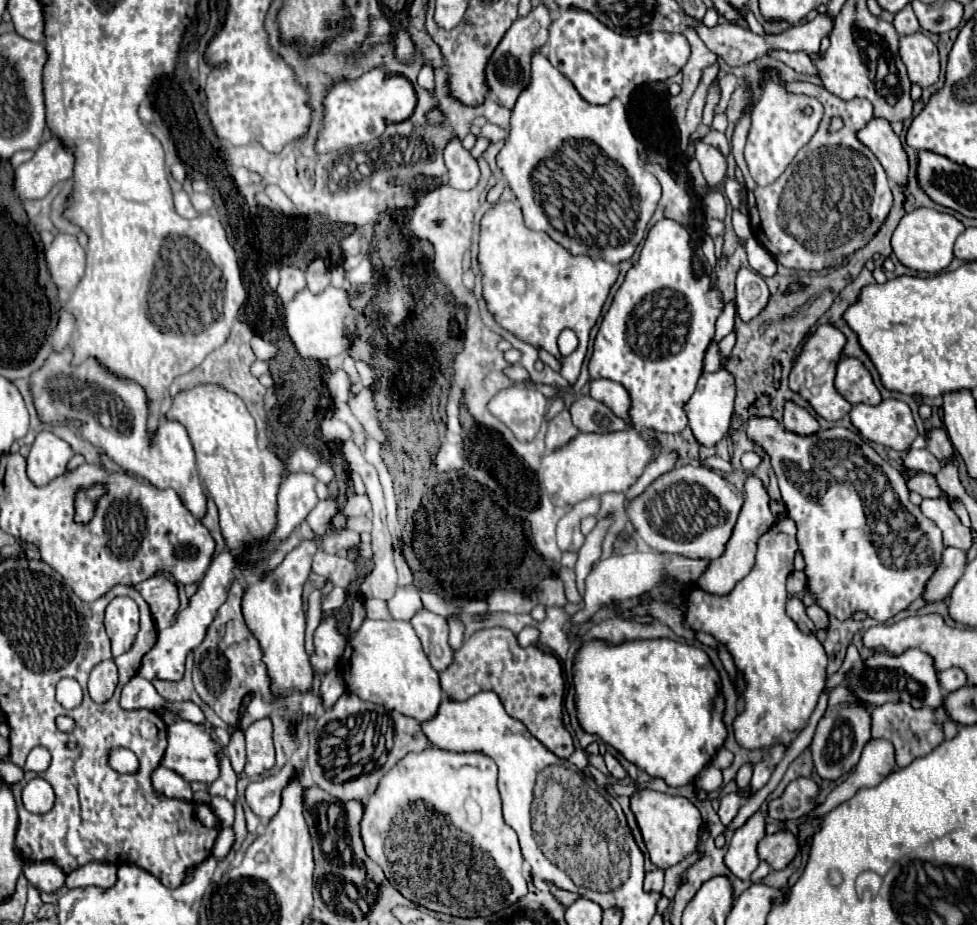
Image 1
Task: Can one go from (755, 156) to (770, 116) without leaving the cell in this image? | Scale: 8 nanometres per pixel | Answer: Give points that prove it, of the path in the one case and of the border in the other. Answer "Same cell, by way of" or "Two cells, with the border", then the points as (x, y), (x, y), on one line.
Same cell, by way of (764, 129)

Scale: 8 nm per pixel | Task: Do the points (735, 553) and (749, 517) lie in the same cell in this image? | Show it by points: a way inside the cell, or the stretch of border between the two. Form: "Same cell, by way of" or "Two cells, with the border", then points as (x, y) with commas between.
Same cell, by way of (743, 520)

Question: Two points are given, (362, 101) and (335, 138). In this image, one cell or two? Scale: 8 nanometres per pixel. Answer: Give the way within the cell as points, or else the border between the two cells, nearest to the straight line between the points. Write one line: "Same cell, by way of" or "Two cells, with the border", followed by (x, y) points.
Same cell, by way of (338, 135)

